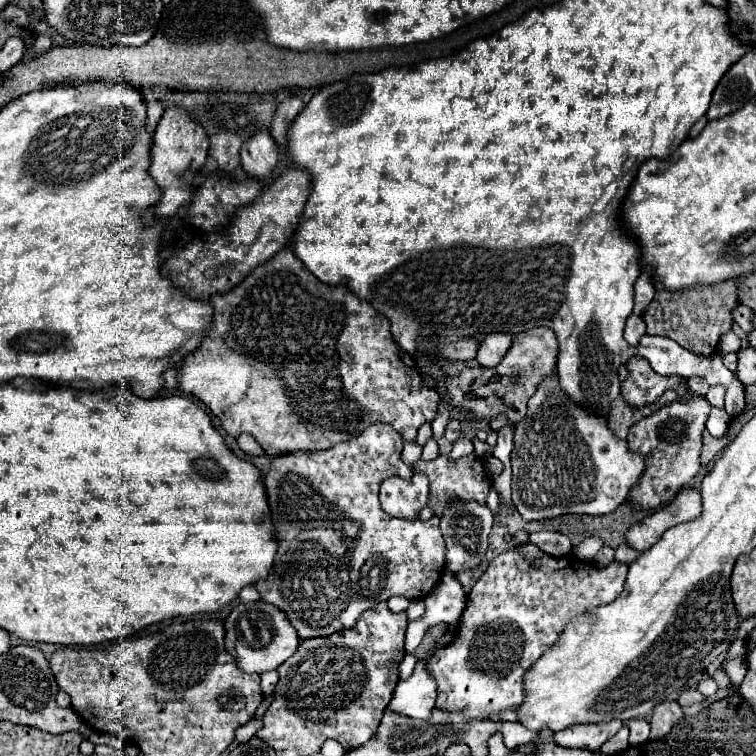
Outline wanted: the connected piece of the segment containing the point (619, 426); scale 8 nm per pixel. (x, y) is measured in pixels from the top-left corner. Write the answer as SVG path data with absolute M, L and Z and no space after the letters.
M619 396L619 398L613 402L613 410L611 410L611 414L609 414L609 430L613 432L615 438L625 440L629 428L631 428L633 424L637 424L639 420L643 420L645 414L647 414L647 412L641 410L641 408L637 408L637 410L635 410L635 408L629 408L629 406L625 404L625 400Z

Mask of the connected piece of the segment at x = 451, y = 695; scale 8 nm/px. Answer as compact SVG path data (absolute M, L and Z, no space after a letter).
M517 550L499 554L467 596L467 608L451 644L427 662L437 682L435 708L459 712L467 720L501 722L501 712L517 710L525 700L525 672L555 646L575 616L613 602L623 590L627 570L623 562L595 568L575 554L571 564L569 556L525 558Z

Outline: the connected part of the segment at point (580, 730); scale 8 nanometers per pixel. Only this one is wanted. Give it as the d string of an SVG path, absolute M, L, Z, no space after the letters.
M611 720L601 724L581 724L581 726L569 726L565 730L555 732L555 742L565 748L573 750L599 750L611 736L619 732L623 722Z

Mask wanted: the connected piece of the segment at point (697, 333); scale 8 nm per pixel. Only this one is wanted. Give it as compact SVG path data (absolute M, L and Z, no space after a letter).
M735 280L721 282L721 286L693 286L693 290L687 290L685 294L665 294L665 290L655 290L655 298L643 312L647 334L667 336L695 354L715 354L719 338L735 324L733 310L739 306L737 290L739 284Z

